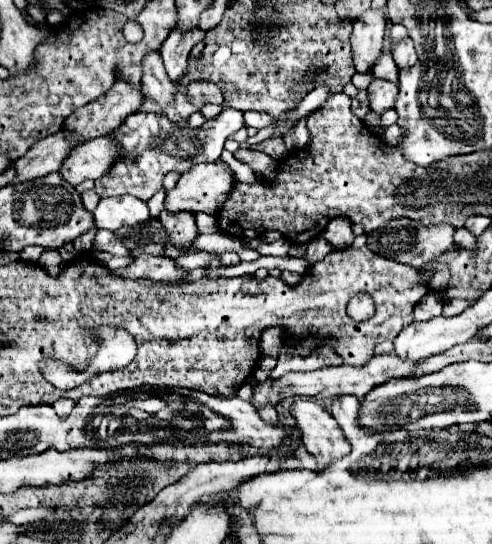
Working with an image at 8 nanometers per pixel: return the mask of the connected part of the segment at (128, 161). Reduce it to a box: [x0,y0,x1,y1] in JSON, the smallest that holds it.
[94,108,244,202]

